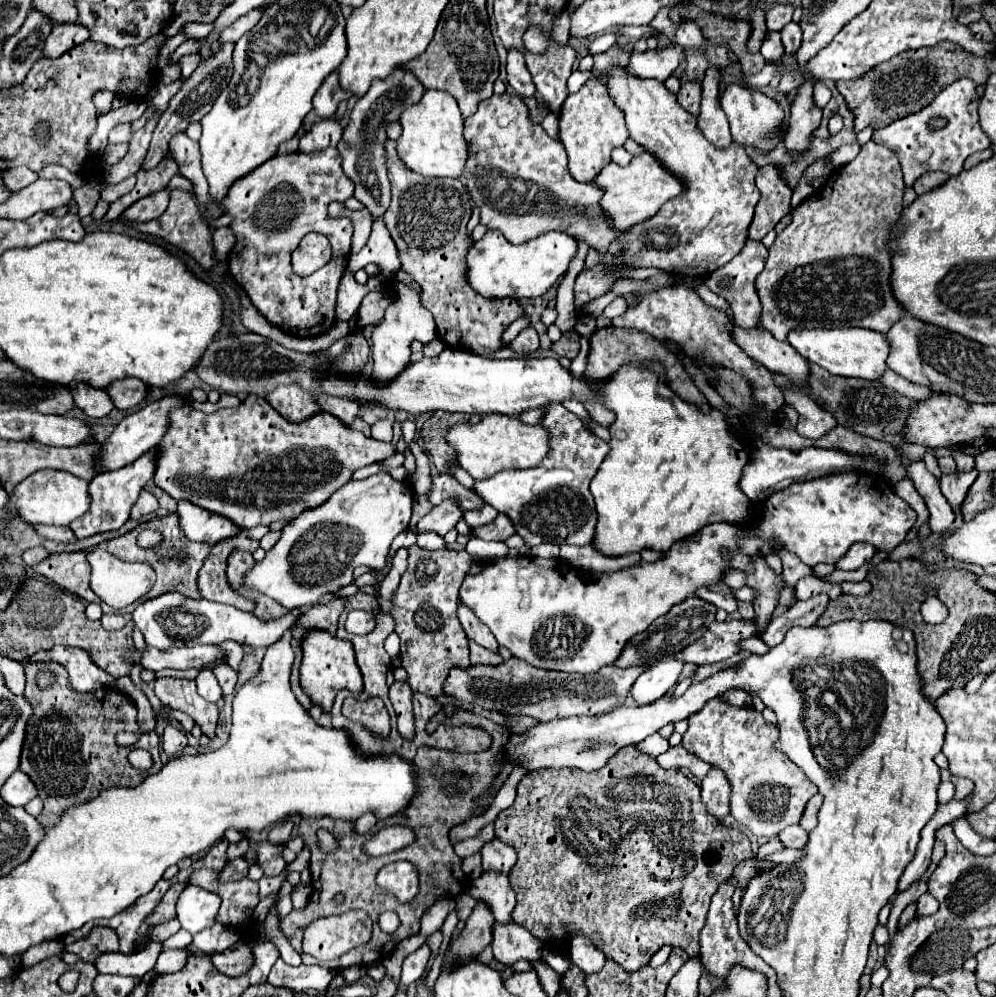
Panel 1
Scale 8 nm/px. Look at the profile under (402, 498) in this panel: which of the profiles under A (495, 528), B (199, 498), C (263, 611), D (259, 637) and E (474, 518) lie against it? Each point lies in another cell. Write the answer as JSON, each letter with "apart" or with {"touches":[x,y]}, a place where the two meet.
{"A":"apart","B":{"touches":[324,502]},"C":{"touches":[272,598]},"D":{"touches":[297,607]},"E":"apart"}

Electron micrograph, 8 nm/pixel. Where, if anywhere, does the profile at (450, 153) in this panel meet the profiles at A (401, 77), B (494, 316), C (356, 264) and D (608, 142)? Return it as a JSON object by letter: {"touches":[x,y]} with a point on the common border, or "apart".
{"A":{"touches":[411,105]},"B":{"touches":[419,173]},"C":"apart","D":"apart"}

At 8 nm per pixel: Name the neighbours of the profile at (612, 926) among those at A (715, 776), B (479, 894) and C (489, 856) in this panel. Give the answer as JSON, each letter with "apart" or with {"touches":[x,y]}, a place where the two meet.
{"A":{"touches":[704,803]},"B":{"touches":[514,893]},"C":{"touches":[512,847]}}

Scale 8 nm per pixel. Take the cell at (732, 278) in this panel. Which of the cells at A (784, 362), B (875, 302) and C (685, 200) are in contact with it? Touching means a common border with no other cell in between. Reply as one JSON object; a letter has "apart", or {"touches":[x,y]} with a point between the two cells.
{"A":{"touches":[746,328]},"B":{"touches":[756,288]},"C":{"touches":[729,261]}}

